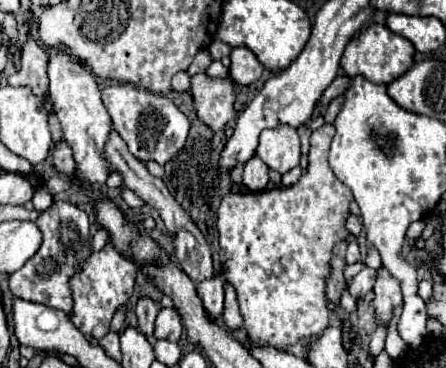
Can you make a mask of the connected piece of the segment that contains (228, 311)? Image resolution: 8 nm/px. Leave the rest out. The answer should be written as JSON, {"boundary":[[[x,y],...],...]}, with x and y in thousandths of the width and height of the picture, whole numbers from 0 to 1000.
{"boundary":[[[507,769],[507,823],[502,823],[502,878],[516,894],[534,894],[543,889],[543,861],[538,861],[538,840],[534,840],[534,818],[529,818],[529,791],[516,769]]]}

